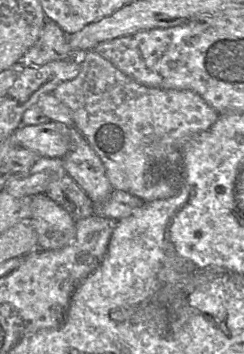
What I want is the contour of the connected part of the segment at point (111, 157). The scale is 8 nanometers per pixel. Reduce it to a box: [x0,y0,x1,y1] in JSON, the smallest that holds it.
[51,51,219,202]

